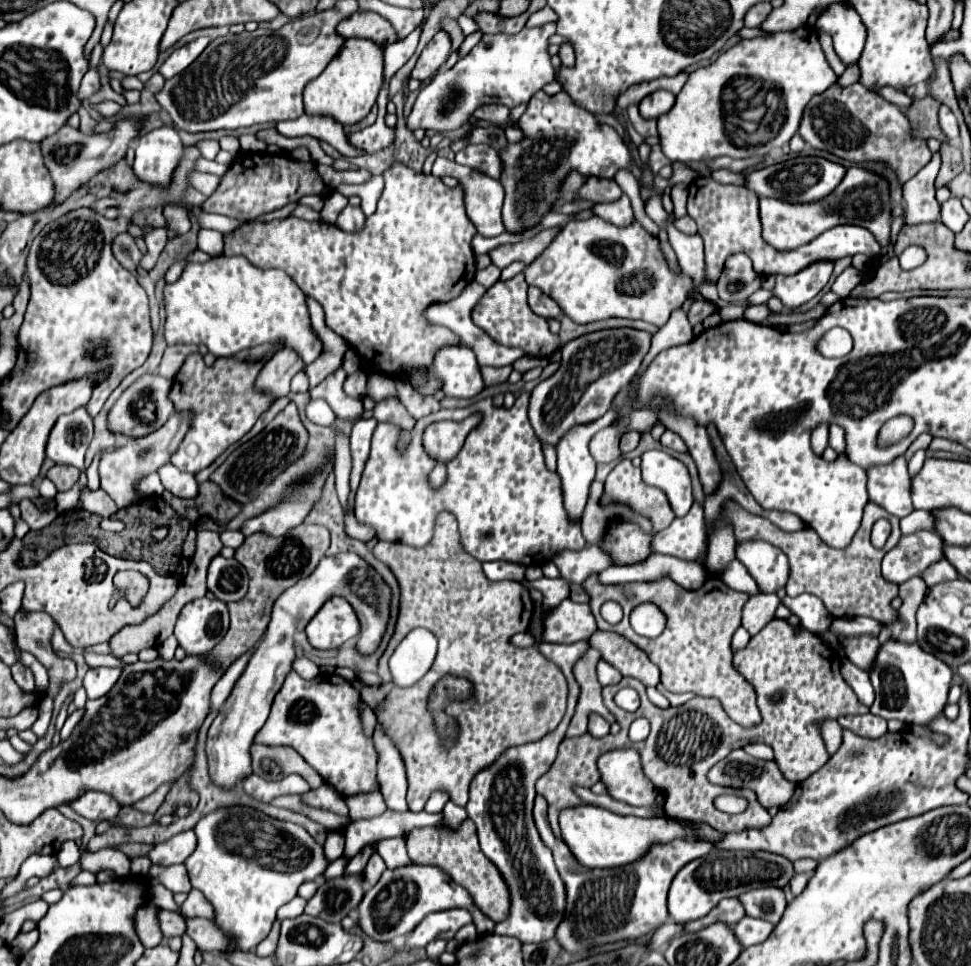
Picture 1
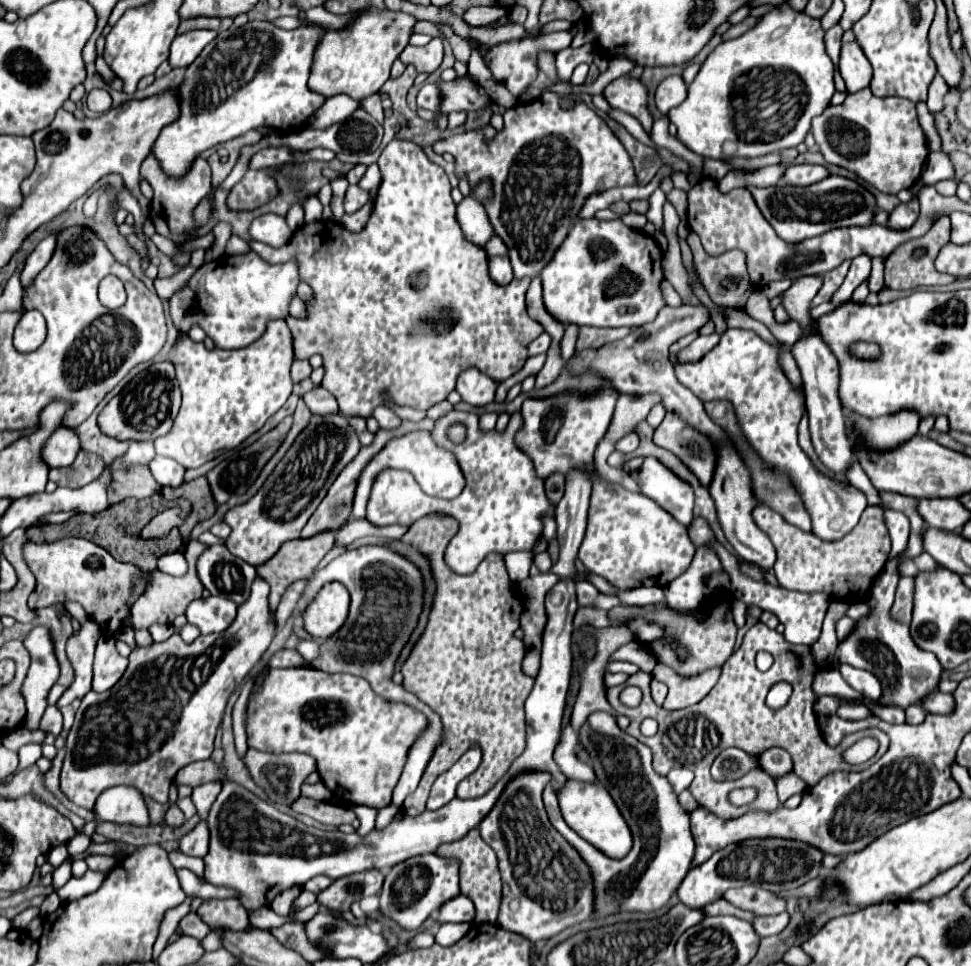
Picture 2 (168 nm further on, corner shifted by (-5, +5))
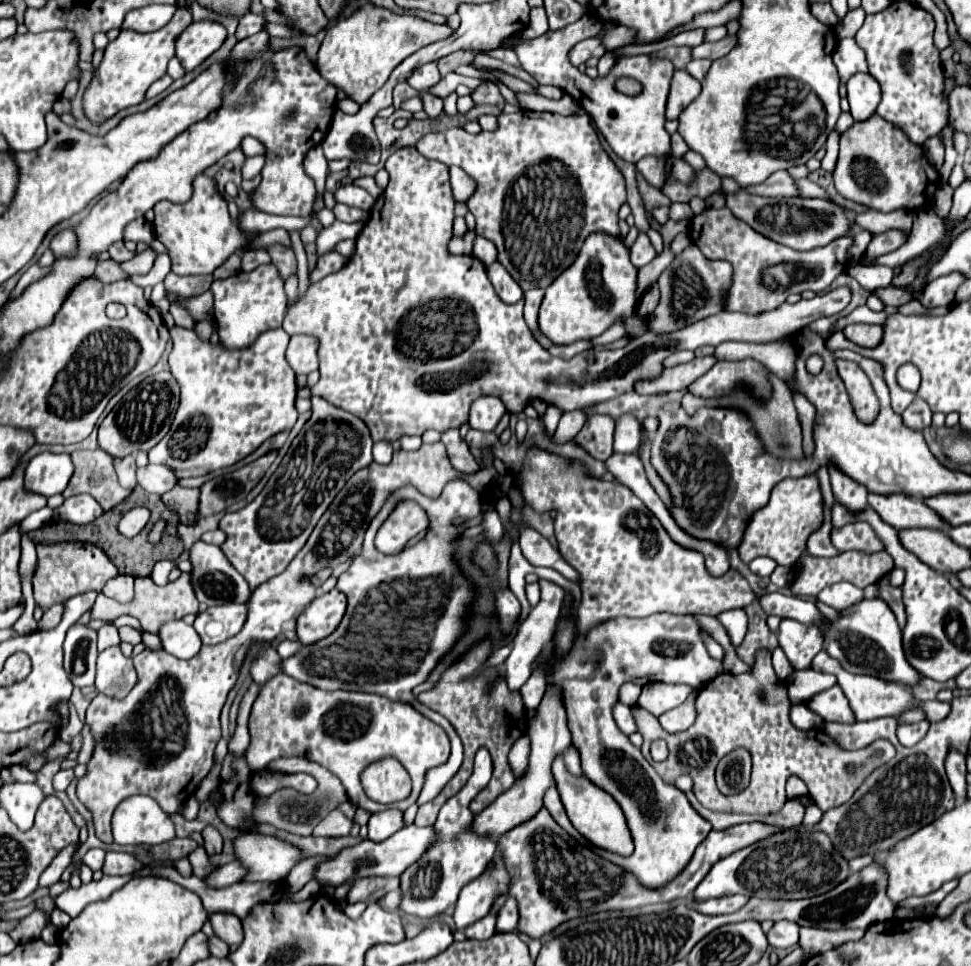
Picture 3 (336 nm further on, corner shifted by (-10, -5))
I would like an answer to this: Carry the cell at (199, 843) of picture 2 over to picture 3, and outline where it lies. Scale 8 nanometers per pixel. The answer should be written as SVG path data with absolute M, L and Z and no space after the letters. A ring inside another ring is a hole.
M213 826L205 828L205 850L207 850L209 856L219 854L223 850L223 838L221 838L219 830L213 828Z

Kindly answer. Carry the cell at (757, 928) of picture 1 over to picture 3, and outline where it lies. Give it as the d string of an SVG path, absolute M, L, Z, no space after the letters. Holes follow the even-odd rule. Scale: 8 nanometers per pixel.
M775 922L775 926L769 930L767 940L773 948L791 948L799 942L799 926L793 922Z

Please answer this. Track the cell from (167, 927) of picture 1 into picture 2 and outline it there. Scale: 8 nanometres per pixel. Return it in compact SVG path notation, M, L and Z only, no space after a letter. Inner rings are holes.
M194 912L186 914L186 916L180 920L178 928L180 928L186 936L192 936L192 938L196 938L196 940L202 940L202 938L210 932L208 924L206 924L206 922L202 922Z

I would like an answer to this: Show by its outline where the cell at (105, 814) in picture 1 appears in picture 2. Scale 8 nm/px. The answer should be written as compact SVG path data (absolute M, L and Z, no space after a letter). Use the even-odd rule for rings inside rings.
M112 786L110 790L104 790L96 798L94 814L104 822L136 826L150 824L144 798L138 790L132 790L132 786Z

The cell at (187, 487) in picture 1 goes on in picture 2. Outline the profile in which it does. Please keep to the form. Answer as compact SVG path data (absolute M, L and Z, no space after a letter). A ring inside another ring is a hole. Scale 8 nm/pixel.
M156 456L150 462L150 472L156 478L160 486L170 486L178 488L184 484L184 466L180 466L176 460L168 460L164 456Z

